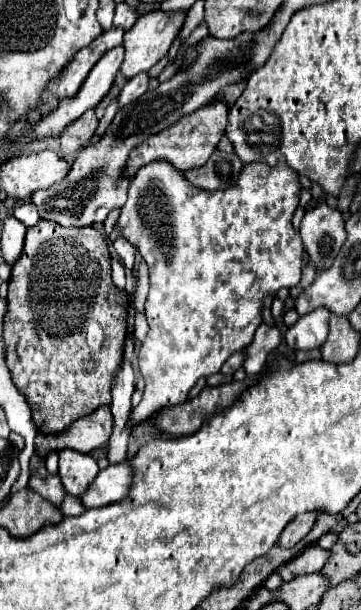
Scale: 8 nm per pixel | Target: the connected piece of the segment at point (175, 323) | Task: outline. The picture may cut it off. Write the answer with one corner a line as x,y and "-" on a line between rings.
153,161
153,163
149,163
149,165
145,165
145,167
141,167
137,171
137,175
129,183
129,193
127,195
129,197
127,197
127,203
123,205
123,209
121,209
119,223
111,231
109,239
111,241
115,241
117,237
127,239
141,253
143,261
147,263
147,267
149,267
149,281
151,281
151,289
149,289
147,303
145,303
145,317
147,317
147,323
149,323
149,333
147,333
147,337
145,337
145,341
141,343
141,349
139,349
139,369
141,369
141,375
145,379
145,391
143,391
141,403
135,409
131,409
131,413
129,413
129,423
127,425
133,431
135,427
139,427
141,423
151,419
151,415
155,415
157,409
185,403
189,389
201,377
209,377
213,373
219,373
221,365
227,361
227,357
231,353
245,349
253,341
255,329
261,325
261,303
263,303
263,299
269,297
269,295
275,297
275,293
279,289
283,289
283,287
291,289
291,287
295,287
299,283
301,269
303,269
303,245
301,245
299,231
291,223
293,213
295,213
295,209
299,205
301,183
299,183
297,171
293,171
285,161
279,161
273,167
269,167
265,163
243,165
237,181
231,187
219,189
219,191
205,191
205,189
191,187
189,181
185,181
185,175
179,169
175,169
169,161

